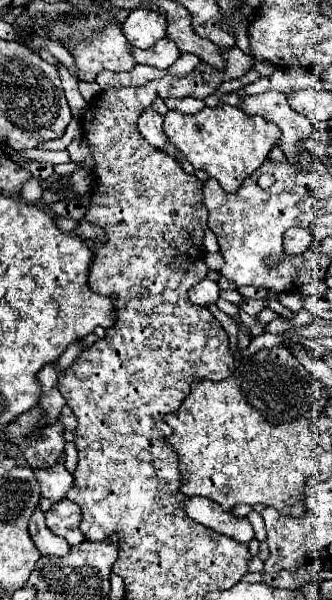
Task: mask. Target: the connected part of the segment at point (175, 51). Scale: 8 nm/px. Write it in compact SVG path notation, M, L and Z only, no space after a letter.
M169 38L159 40L149 50L141 50L137 46L131 46L131 53L137 64L155 66L155 68L161 68L161 70L167 70L169 66L173 66L179 58L179 48Z

